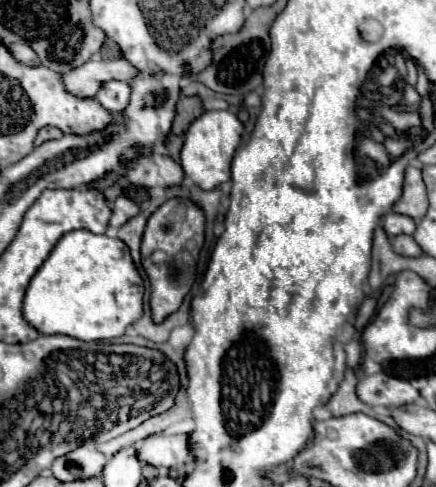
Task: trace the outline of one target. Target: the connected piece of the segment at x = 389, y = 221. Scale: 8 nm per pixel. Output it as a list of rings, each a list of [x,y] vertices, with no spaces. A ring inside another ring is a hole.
[[[387,213],[381,221],[383,231],[389,237],[397,237],[397,235],[413,235],[415,231],[415,221],[411,217],[399,215],[399,213]]]

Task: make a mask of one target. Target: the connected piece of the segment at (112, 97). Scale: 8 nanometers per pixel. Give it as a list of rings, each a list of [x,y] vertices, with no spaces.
[[[107,81],[97,93],[97,101],[111,113],[121,113],[129,105],[131,85],[125,81]]]

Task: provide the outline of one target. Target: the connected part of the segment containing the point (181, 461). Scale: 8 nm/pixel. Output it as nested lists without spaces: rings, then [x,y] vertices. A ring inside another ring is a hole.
[[[191,433],[171,435],[171,437],[147,437],[137,445],[135,455],[141,463],[153,467],[179,467],[191,465],[195,457],[191,457]]]

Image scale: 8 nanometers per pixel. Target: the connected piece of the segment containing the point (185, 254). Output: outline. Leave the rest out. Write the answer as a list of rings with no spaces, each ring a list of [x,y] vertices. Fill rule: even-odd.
[[[171,197],[147,219],[143,245],[141,245],[141,257],[143,257],[141,261],[151,279],[151,311],[155,323],[161,323],[169,313],[181,307],[183,297],[189,293],[195,281],[197,259],[203,241],[205,241],[205,213],[191,199]],[[157,249],[167,253],[167,259],[161,265],[151,261],[151,253]]]

